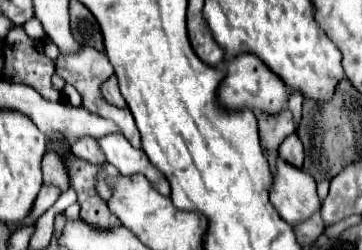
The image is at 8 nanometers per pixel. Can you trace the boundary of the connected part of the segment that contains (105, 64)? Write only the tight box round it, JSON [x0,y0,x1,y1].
[56,46,140,148]

